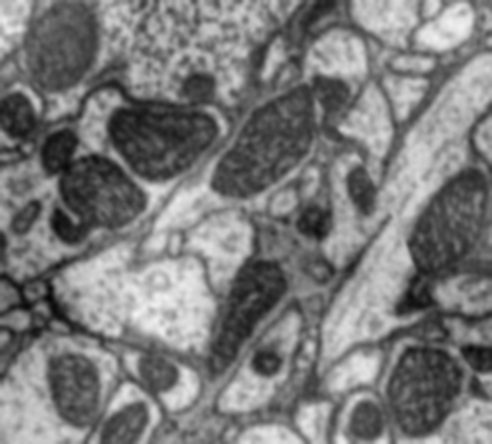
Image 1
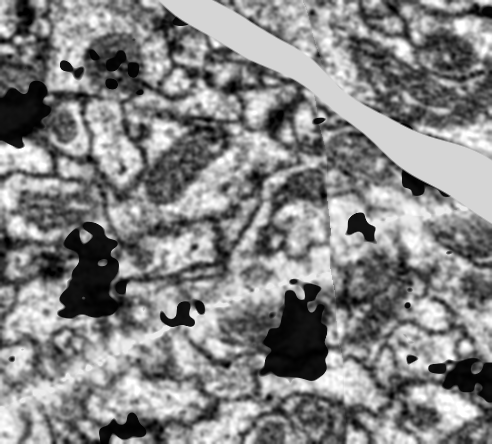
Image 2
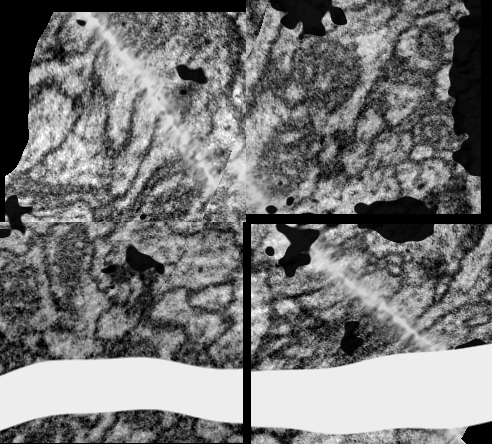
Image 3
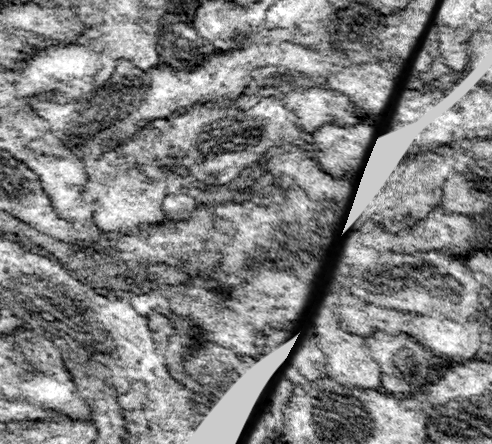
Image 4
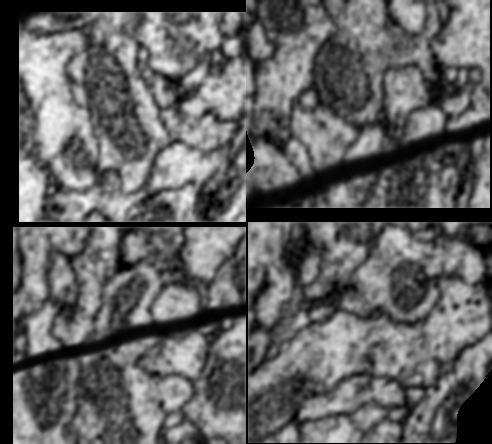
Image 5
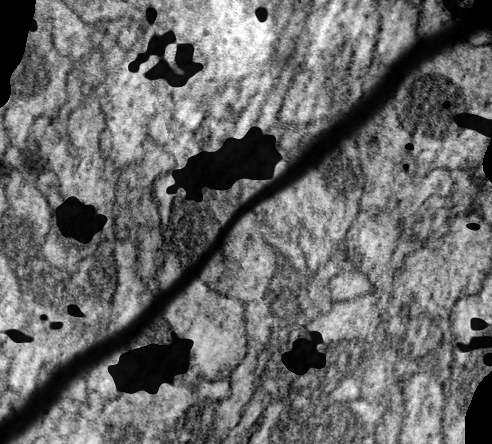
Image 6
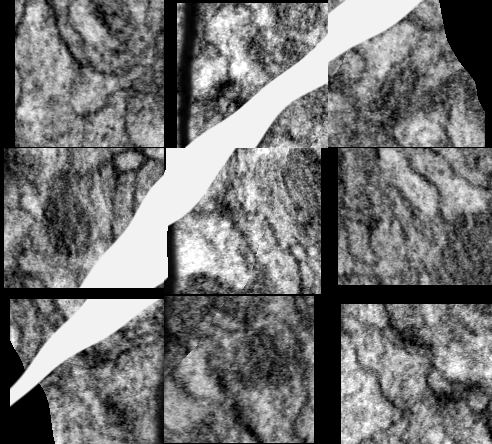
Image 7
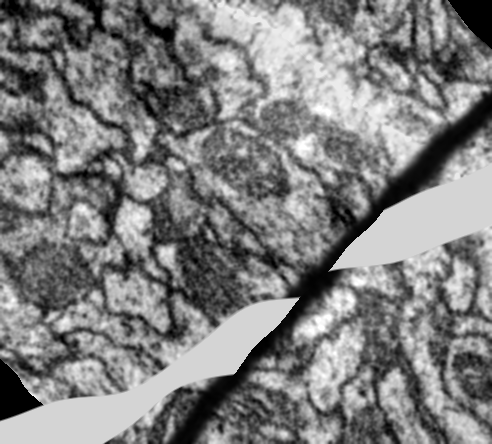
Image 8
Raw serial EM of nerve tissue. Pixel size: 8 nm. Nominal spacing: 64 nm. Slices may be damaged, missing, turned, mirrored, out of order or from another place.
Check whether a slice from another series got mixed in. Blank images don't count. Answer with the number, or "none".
1

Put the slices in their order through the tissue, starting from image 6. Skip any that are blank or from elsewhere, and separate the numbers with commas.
6, 2, 4, 5, 8, 7, 3

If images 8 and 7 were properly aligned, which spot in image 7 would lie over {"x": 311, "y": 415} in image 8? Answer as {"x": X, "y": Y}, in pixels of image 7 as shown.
{"x": 235, "y": 43}

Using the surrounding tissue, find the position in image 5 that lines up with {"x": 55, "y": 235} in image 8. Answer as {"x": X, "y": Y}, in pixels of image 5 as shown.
{"x": 377, "y": 62}

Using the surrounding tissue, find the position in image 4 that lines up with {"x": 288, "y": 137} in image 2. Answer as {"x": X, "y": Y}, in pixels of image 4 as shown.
{"x": 183, "y": 325}

